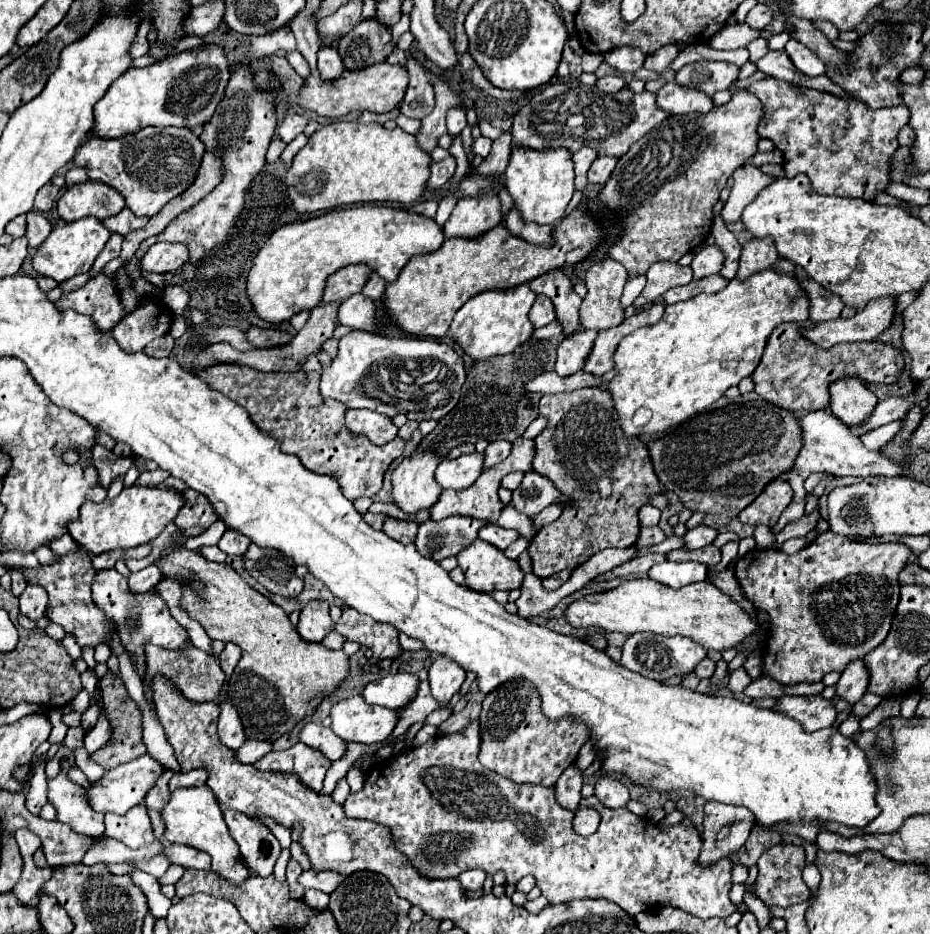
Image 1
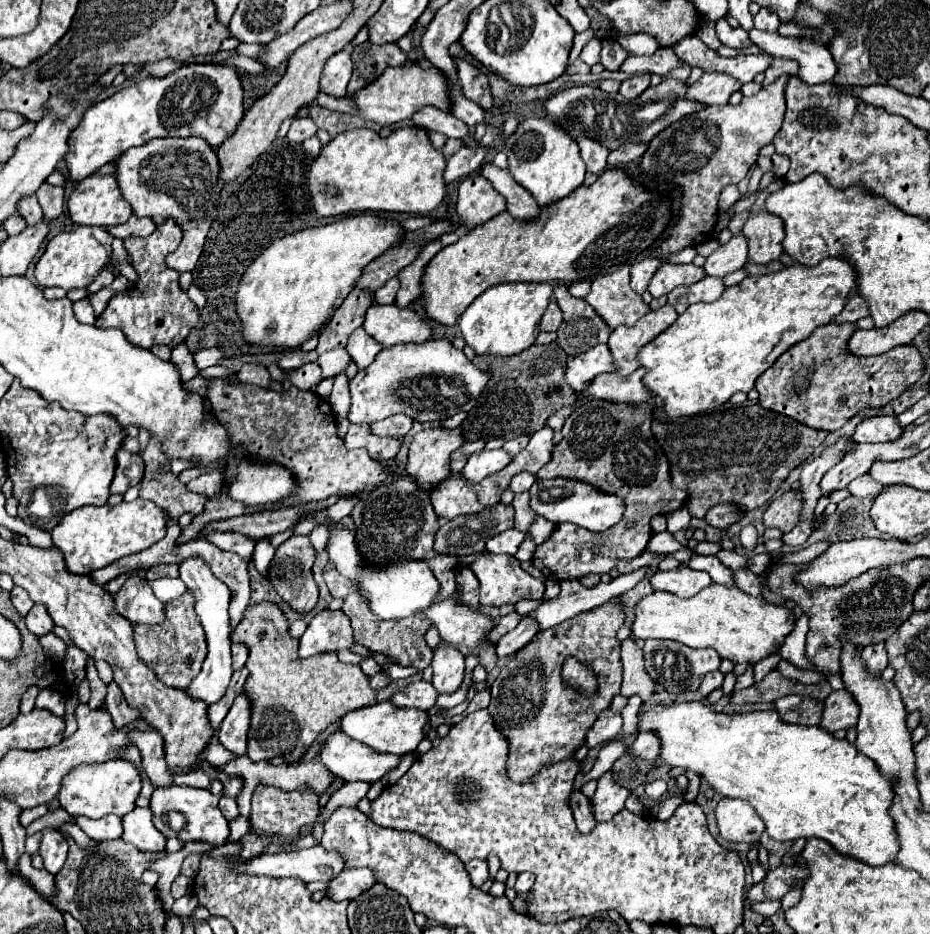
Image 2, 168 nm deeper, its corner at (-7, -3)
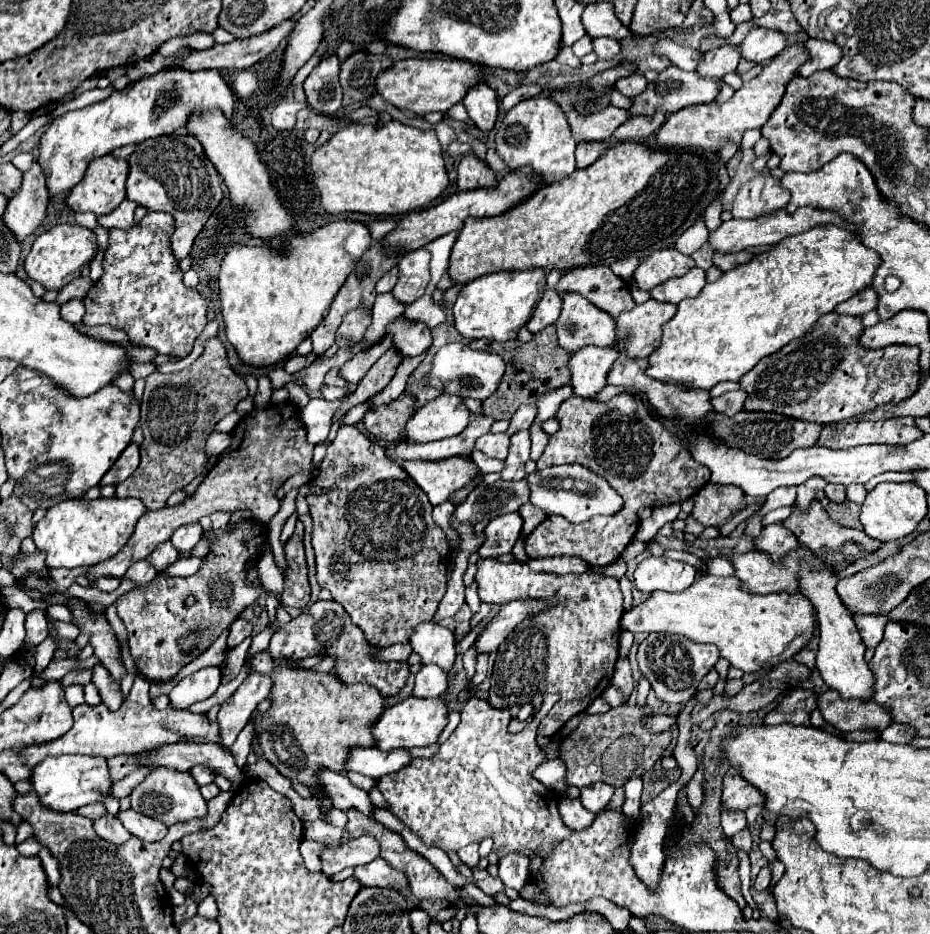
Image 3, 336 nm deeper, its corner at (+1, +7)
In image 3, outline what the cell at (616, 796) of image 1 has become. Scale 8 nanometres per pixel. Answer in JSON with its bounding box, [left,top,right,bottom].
[581,782,615,814]

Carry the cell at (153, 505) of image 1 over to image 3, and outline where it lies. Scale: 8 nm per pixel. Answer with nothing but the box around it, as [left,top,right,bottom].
[33,498,147,568]

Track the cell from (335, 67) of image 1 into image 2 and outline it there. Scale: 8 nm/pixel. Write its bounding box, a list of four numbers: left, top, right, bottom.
[321,50,351,98]

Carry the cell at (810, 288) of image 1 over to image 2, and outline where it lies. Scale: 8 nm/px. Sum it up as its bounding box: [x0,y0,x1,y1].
[833,294,869,324]

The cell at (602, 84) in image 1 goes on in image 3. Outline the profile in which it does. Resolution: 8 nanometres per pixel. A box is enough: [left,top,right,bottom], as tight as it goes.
[615,72,647,98]

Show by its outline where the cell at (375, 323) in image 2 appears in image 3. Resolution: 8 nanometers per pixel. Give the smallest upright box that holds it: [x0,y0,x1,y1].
[385,314,431,356]

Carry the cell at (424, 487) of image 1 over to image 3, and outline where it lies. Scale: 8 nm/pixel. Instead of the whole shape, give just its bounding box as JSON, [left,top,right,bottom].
[405,394,469,444]

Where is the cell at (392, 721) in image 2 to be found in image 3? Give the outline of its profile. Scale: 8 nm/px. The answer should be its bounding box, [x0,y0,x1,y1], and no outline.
[373,696,447,750]

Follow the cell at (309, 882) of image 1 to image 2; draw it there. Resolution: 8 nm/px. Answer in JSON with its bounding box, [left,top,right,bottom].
[327,868,377,900]

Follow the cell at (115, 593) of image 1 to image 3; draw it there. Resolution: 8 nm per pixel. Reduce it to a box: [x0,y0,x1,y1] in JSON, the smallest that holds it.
[123,560,157,588]

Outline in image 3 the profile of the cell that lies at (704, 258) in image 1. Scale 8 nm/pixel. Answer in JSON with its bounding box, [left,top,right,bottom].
[709,208,851,254]

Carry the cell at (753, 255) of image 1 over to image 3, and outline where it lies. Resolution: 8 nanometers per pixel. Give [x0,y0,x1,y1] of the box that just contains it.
[733,174,789,218]

